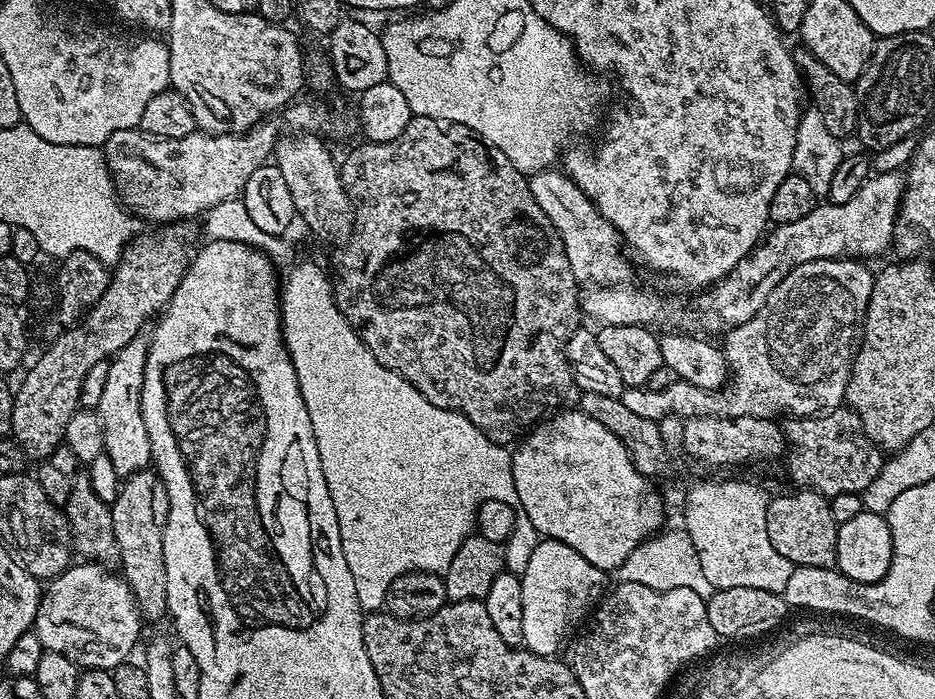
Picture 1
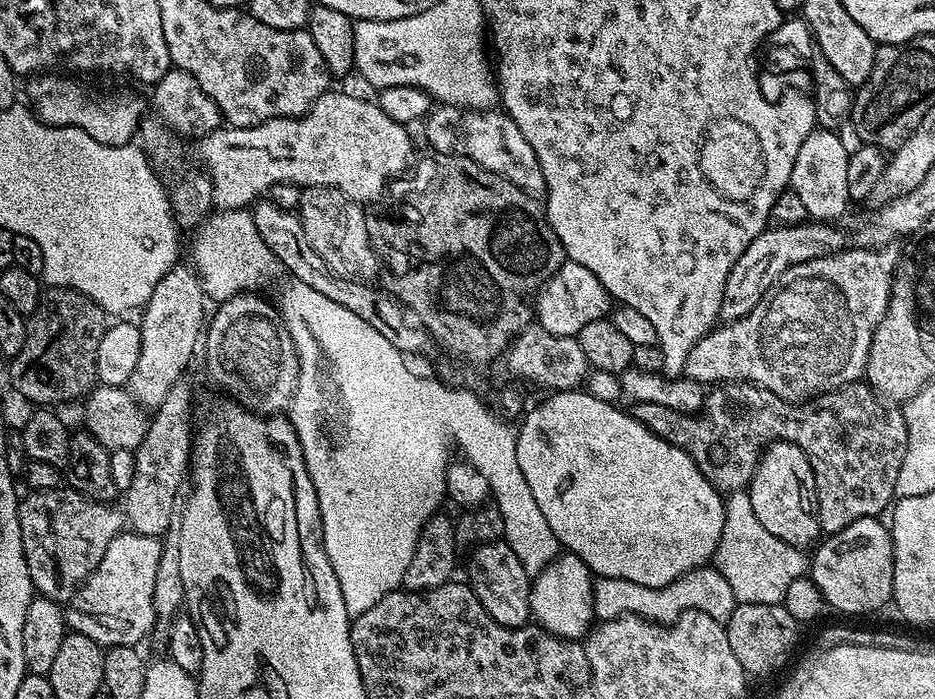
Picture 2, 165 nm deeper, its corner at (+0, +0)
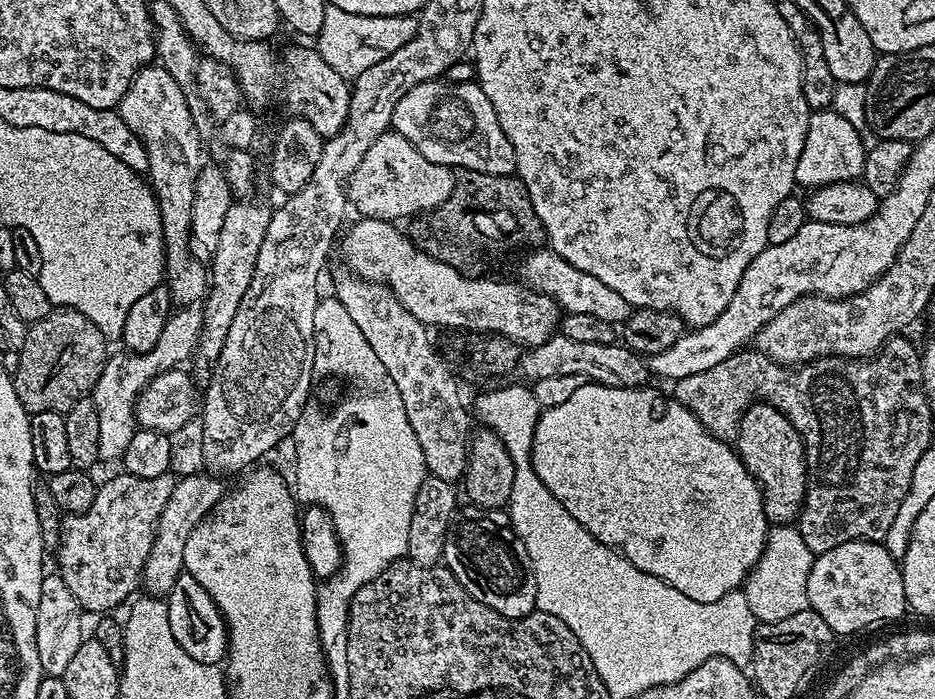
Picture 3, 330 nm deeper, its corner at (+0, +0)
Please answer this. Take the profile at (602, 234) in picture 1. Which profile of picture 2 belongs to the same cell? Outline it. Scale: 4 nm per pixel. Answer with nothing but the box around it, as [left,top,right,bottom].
[422,104,546,198]

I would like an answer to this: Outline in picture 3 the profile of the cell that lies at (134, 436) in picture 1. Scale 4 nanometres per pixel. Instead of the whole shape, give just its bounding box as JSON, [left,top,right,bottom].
[118,66,210,306]

